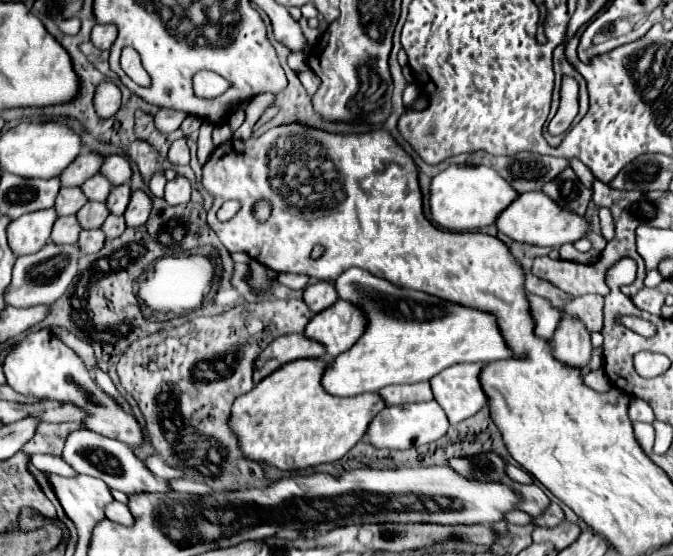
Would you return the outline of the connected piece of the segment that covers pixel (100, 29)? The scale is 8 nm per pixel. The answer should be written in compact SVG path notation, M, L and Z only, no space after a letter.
M96 24L92 28L92 44L100 50L110 50L118 36L118 28L114 24Z

